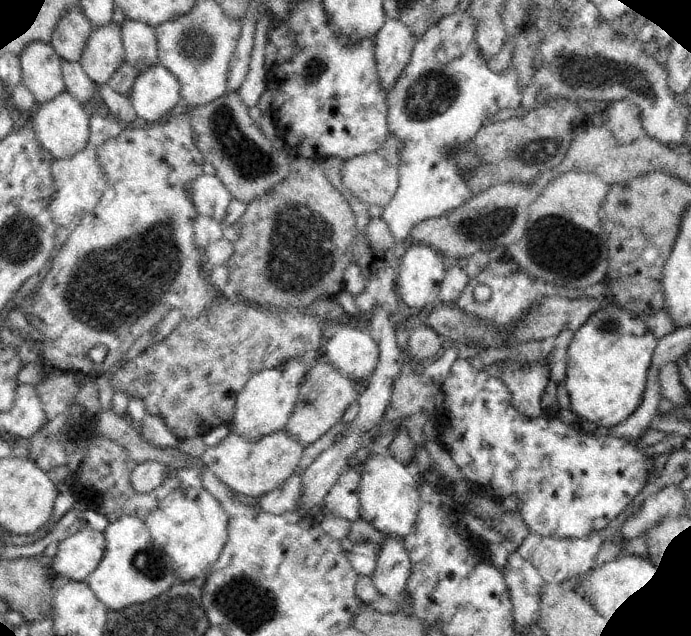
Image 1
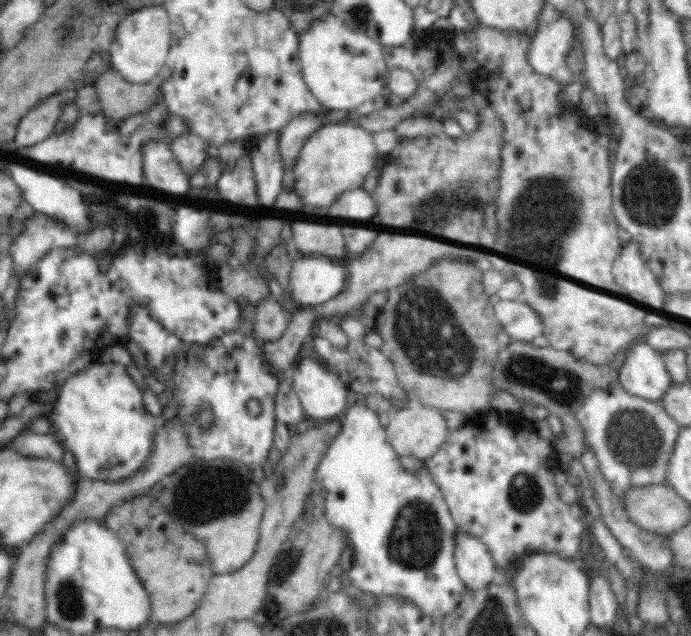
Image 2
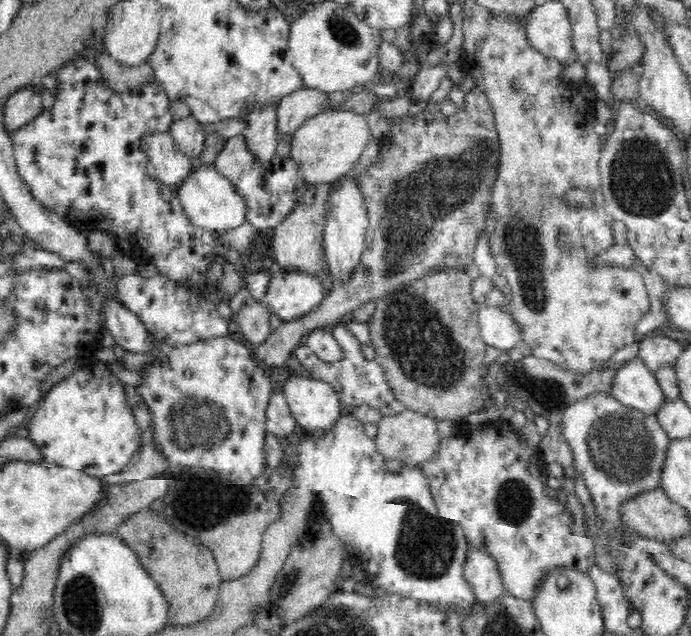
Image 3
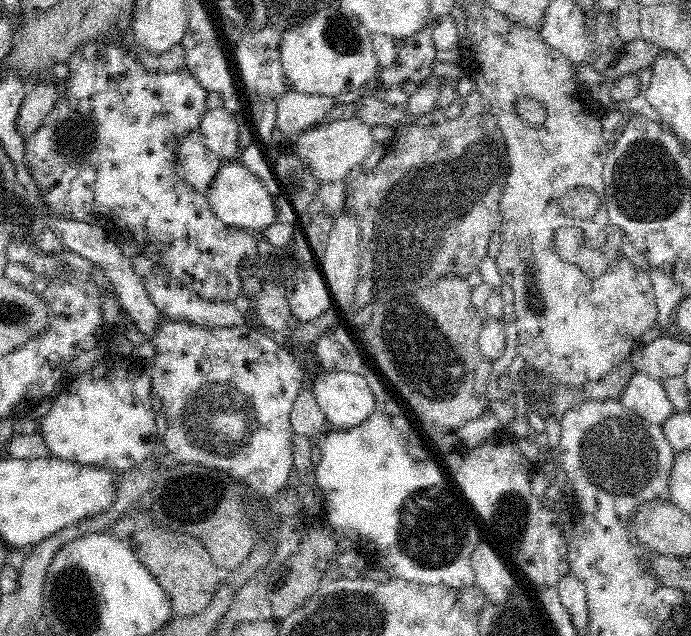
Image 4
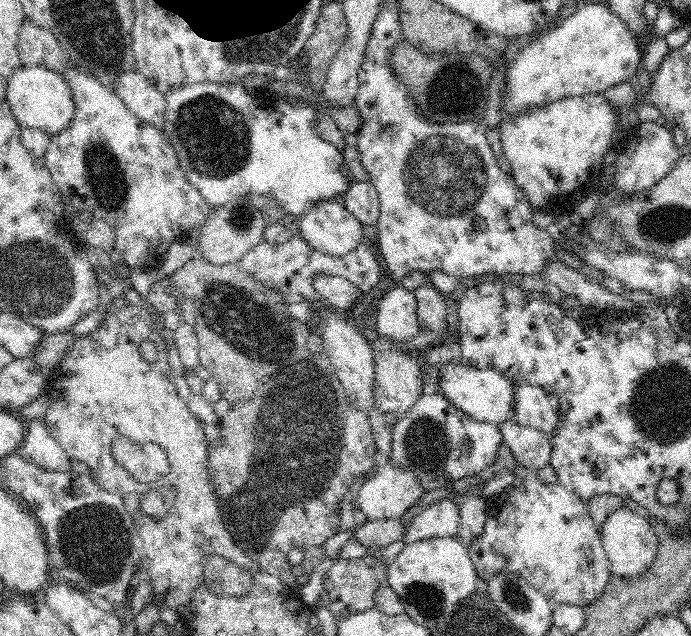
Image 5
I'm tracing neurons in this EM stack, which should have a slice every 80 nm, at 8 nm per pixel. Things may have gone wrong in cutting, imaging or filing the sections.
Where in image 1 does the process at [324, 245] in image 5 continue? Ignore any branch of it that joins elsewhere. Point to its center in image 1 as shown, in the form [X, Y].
[420, 268]

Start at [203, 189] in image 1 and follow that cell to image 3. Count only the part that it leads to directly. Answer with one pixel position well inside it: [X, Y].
[499, 329]

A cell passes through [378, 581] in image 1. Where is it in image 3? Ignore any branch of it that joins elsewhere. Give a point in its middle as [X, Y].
[167, 164]

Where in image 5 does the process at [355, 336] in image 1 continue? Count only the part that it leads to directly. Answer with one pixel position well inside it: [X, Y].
[396, 318]

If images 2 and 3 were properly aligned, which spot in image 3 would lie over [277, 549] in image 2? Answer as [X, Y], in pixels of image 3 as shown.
[286, 559]

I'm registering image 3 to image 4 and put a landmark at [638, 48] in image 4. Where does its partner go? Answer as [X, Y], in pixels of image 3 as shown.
[632, 43]

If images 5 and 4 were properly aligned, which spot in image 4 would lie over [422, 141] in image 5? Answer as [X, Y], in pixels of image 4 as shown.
[230, 458]

